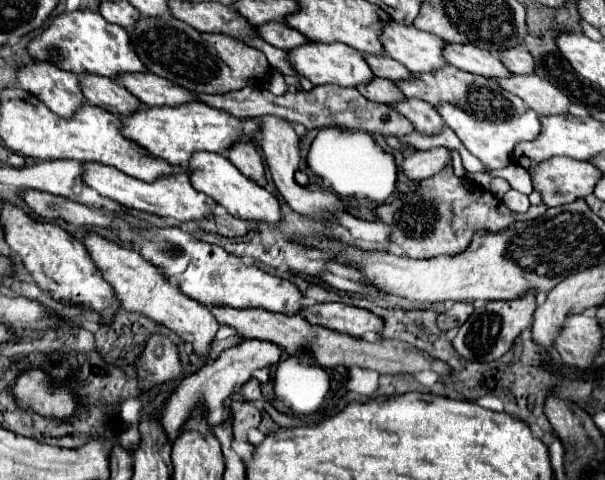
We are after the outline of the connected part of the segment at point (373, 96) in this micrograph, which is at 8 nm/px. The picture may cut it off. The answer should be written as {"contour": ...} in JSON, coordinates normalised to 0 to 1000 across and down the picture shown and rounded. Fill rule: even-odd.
{"contour":[[[625,160],[618,169],[612,169],[612,177],[595,177],[592,190],[602,202],[608,202],[612,210],[638,215],[638,219],[651,219],[651,215],[661,215],[671,206],[655,173],[638,169],[638,165],[625,165]]]}

